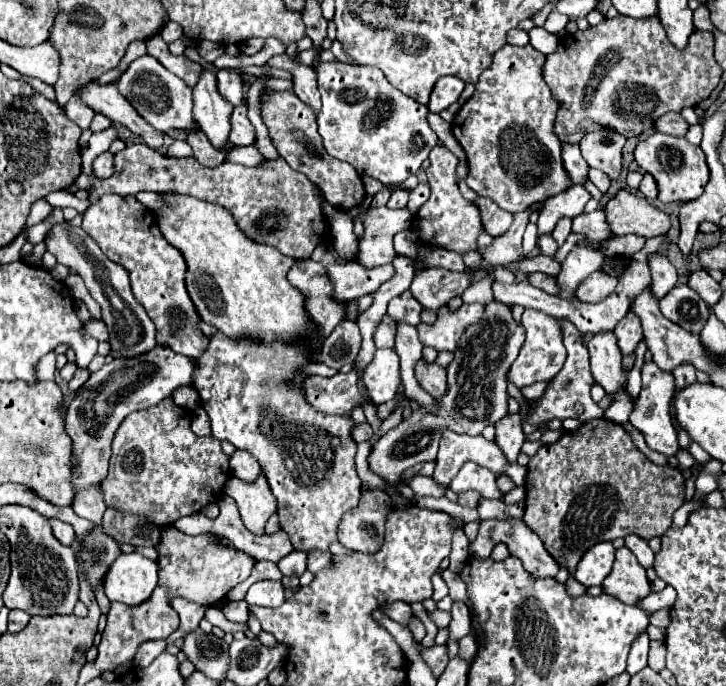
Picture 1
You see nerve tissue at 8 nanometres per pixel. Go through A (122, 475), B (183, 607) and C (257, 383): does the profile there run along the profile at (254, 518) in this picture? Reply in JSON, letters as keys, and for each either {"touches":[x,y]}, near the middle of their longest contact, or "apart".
{"A":{"touches":[223,486]},"B":"apart","C":{"touches":[270,490]}}

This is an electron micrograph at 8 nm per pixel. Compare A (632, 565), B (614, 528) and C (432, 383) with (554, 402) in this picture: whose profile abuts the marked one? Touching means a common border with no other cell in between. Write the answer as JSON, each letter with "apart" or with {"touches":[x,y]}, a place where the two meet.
{"A":"apart","B":{"touches":[593,419]},"C":"apart"}

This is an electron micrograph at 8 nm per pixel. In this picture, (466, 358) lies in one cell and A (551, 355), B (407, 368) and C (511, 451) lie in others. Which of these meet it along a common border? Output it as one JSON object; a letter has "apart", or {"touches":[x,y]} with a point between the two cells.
{"A":{"touches":[519,350]},"B":{"touches":[428,408]},"C":{"touches":[501,419]}}

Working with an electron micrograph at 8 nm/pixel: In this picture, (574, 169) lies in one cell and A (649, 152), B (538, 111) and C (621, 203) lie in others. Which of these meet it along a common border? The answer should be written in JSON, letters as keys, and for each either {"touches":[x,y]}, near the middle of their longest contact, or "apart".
{"A":"apart","B":{"touches":[562,166]},"C":"apart"}

